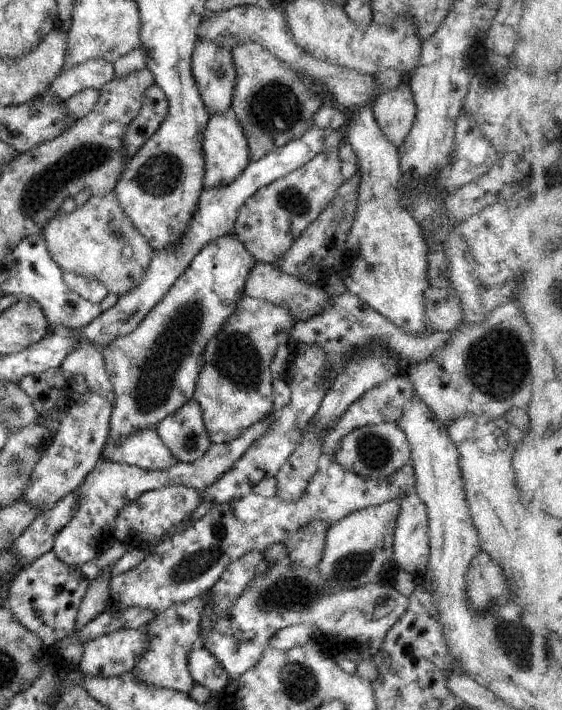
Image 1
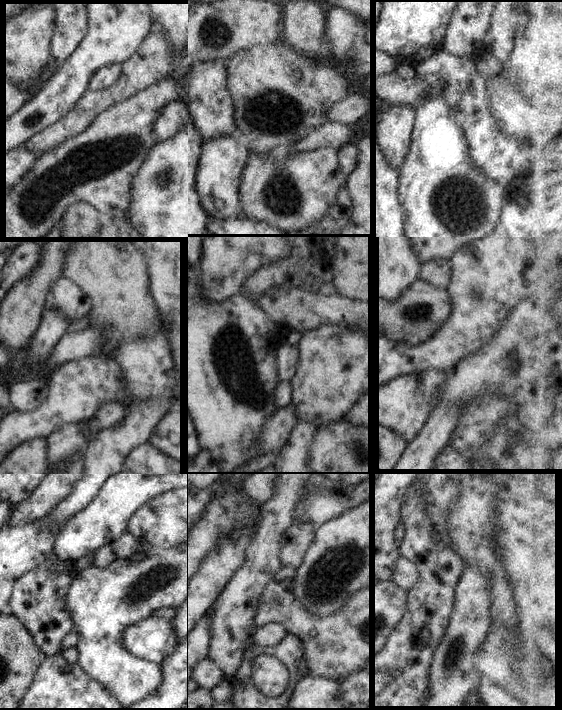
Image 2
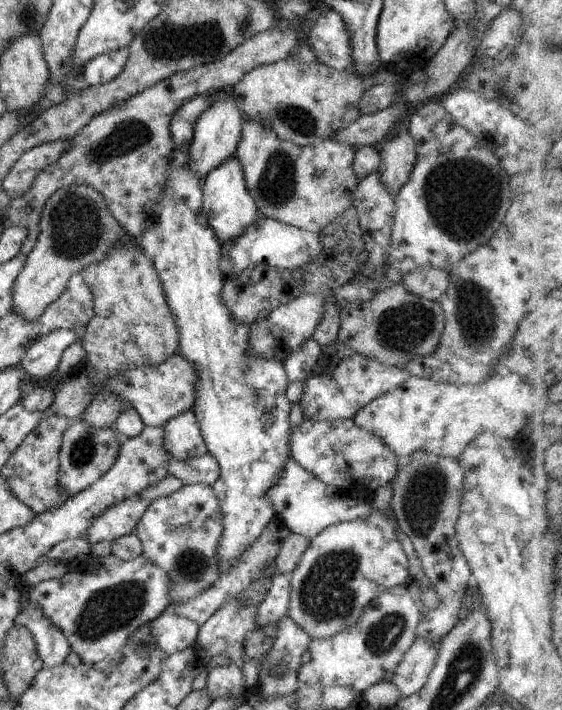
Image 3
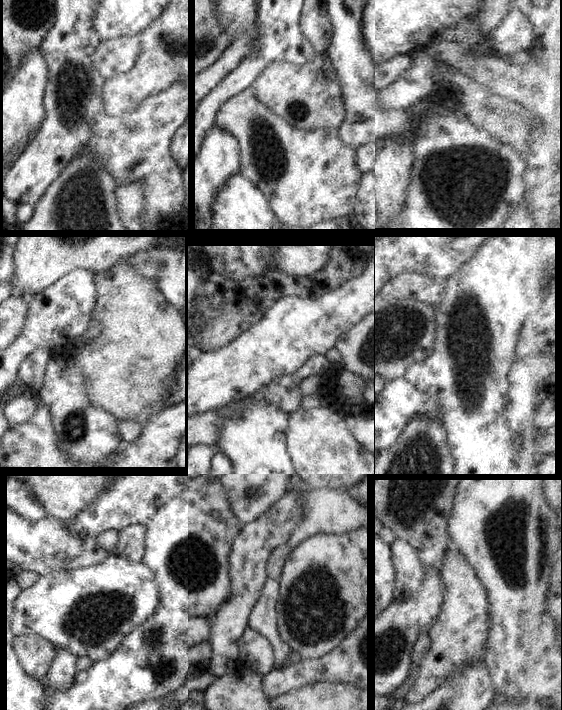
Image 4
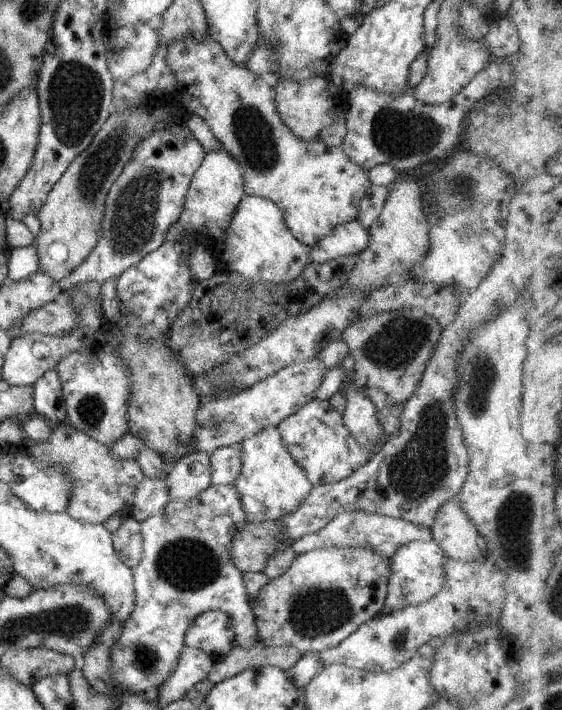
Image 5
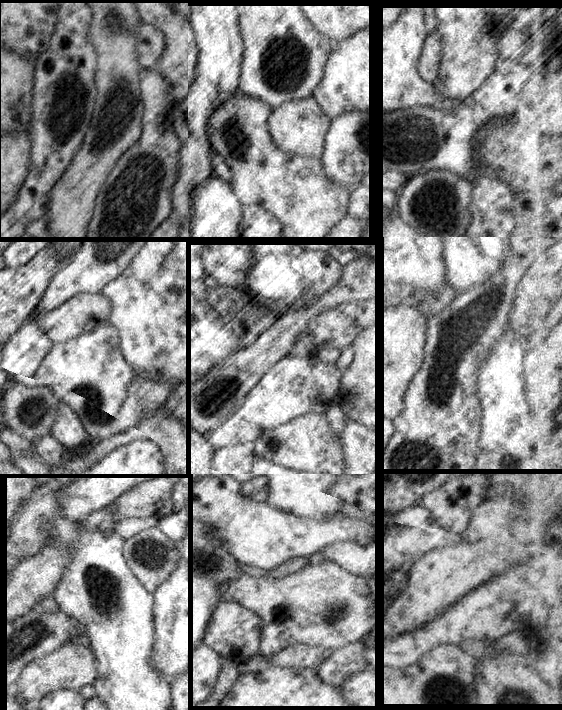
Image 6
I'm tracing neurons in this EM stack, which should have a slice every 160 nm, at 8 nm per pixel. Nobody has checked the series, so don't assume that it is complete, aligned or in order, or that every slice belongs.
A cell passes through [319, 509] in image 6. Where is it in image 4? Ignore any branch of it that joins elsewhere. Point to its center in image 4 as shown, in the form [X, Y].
[254, 438]

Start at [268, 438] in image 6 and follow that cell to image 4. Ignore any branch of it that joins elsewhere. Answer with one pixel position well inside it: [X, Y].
[322, 453]

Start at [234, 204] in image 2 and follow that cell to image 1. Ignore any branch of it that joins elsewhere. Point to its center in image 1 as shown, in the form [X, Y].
[224, 148]

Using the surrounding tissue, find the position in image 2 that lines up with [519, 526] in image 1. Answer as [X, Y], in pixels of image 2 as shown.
[511, 522]

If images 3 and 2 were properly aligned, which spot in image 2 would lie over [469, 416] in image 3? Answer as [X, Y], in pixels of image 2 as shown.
[473, 411]

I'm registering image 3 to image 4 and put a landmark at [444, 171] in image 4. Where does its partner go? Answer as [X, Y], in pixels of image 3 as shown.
[443, 182]

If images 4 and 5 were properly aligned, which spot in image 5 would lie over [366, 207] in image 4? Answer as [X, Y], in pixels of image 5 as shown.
[367, 217]

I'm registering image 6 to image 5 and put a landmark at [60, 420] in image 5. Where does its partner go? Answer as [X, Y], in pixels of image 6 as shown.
[67, 428]

